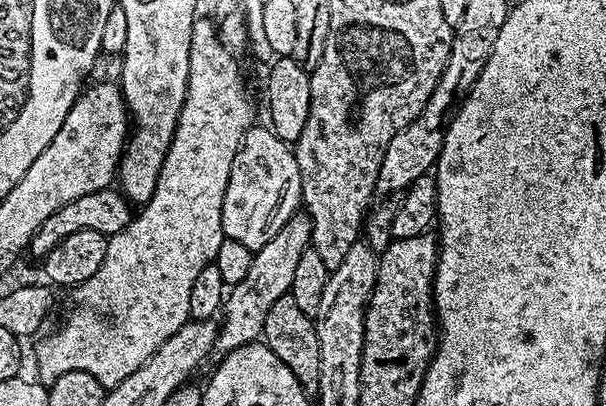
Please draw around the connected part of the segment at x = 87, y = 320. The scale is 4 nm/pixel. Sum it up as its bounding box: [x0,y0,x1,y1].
[37,17,255,389]

